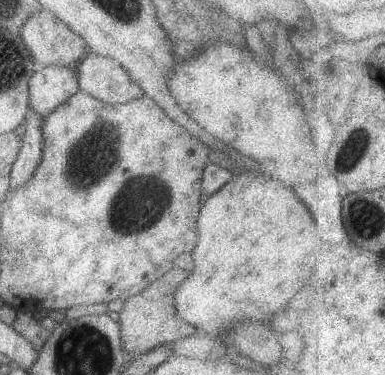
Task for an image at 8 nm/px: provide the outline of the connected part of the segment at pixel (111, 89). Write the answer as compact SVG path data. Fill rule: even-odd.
M86 56L78 64L78 88L106 104L122 104L142 96L128 73L111 58Z

